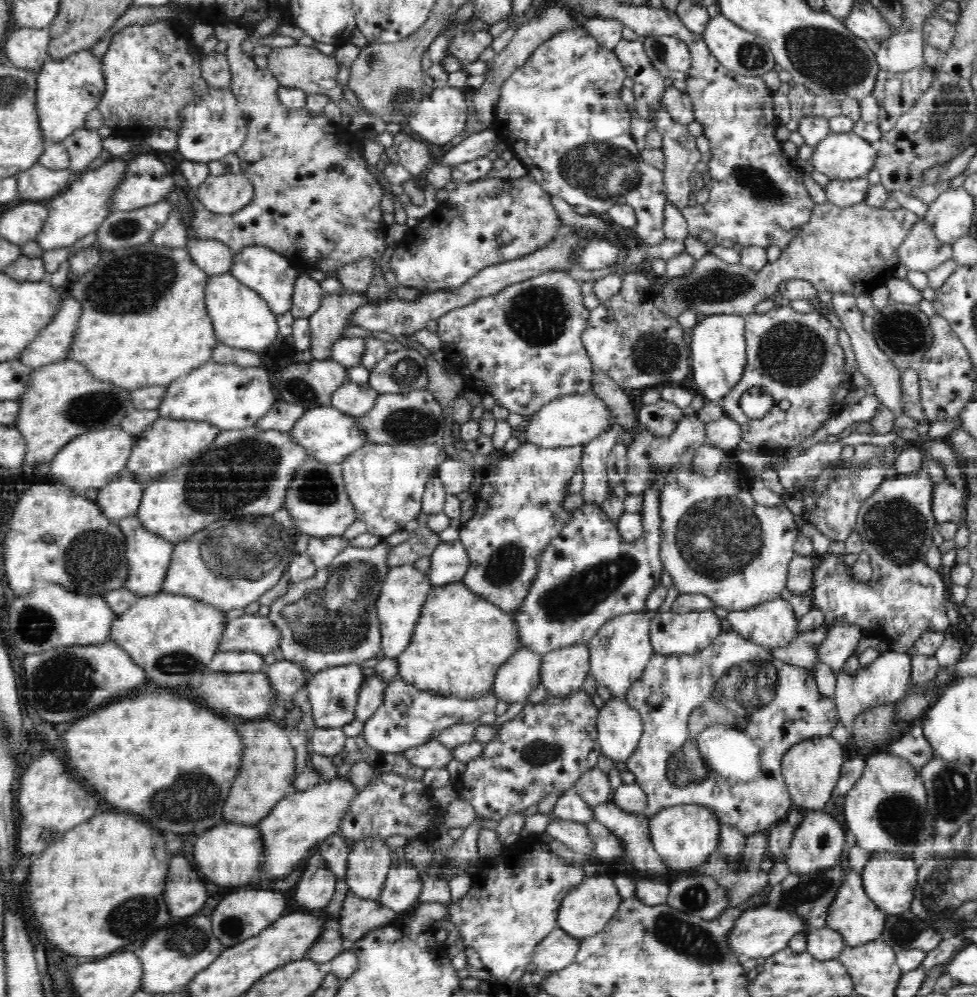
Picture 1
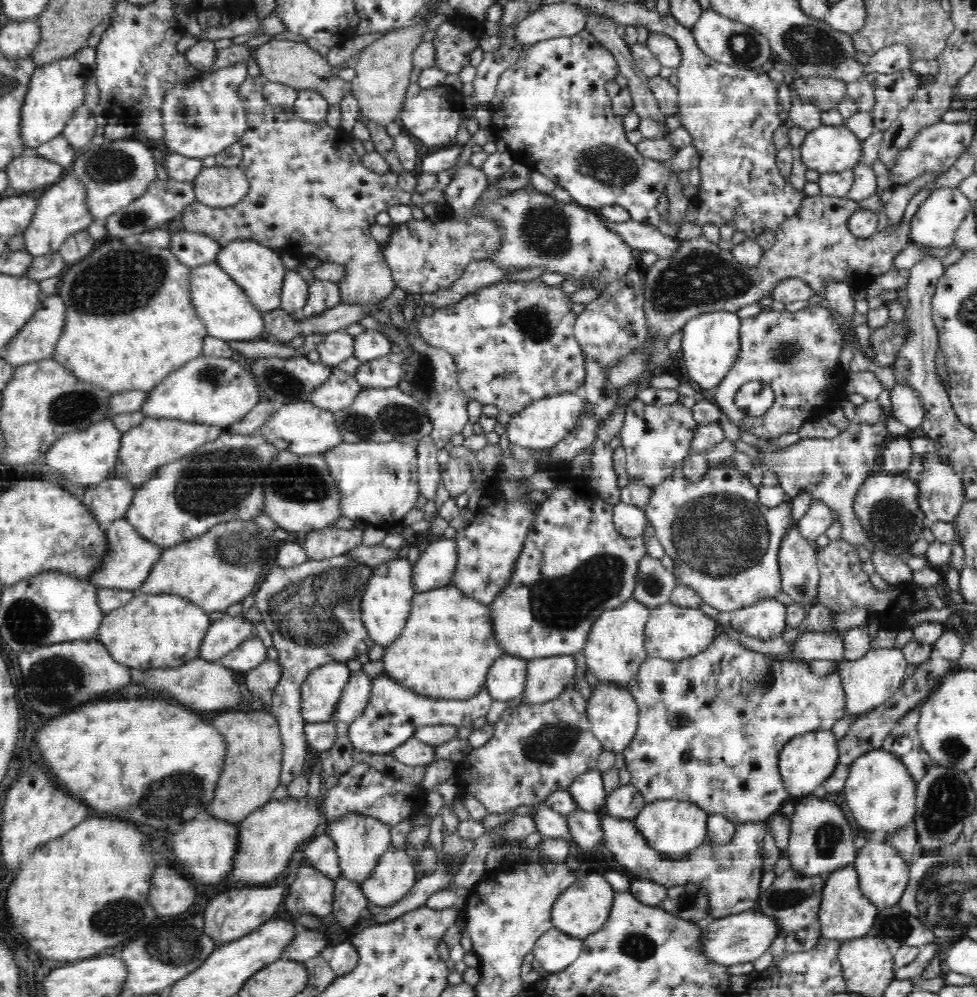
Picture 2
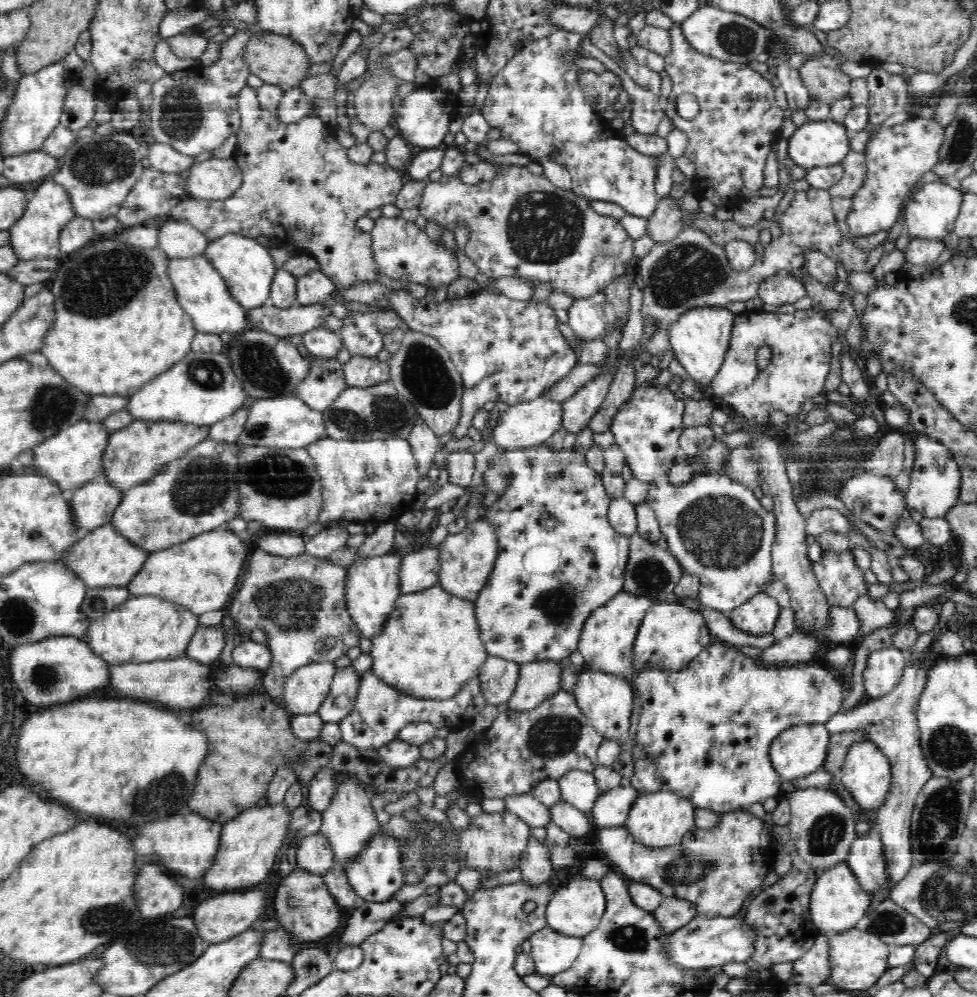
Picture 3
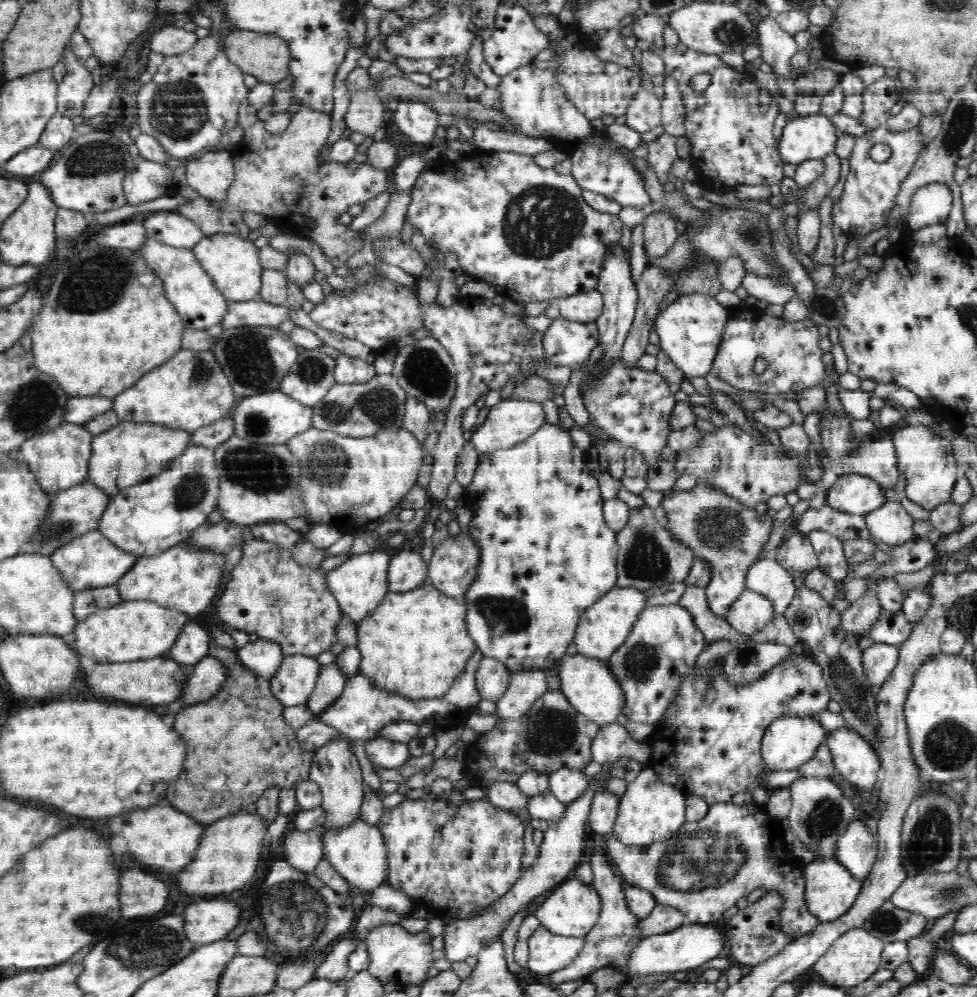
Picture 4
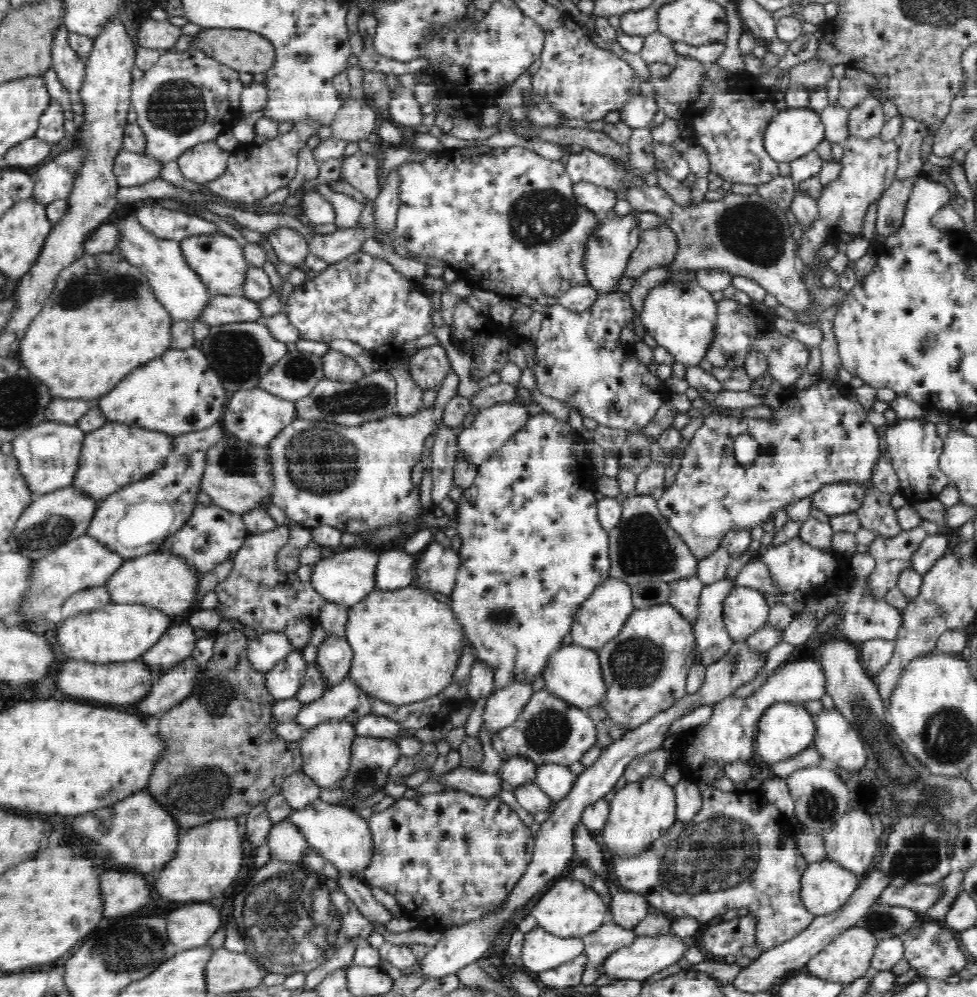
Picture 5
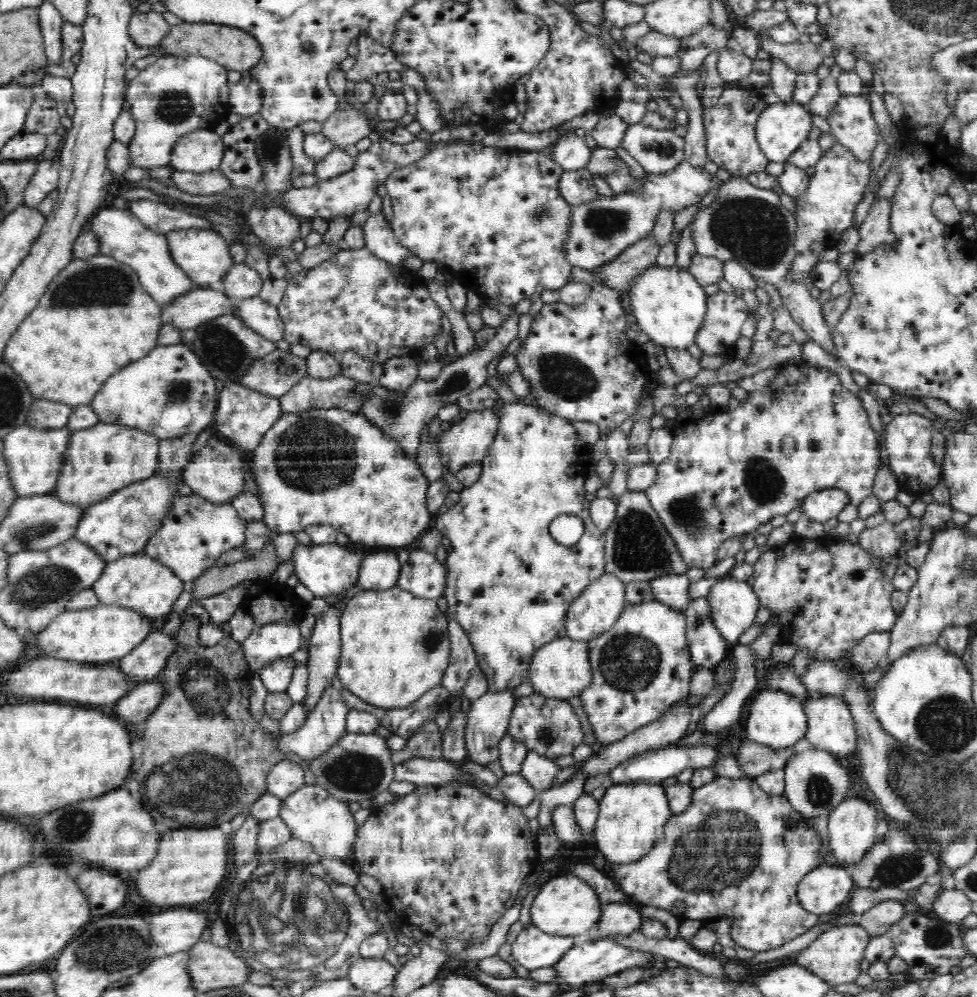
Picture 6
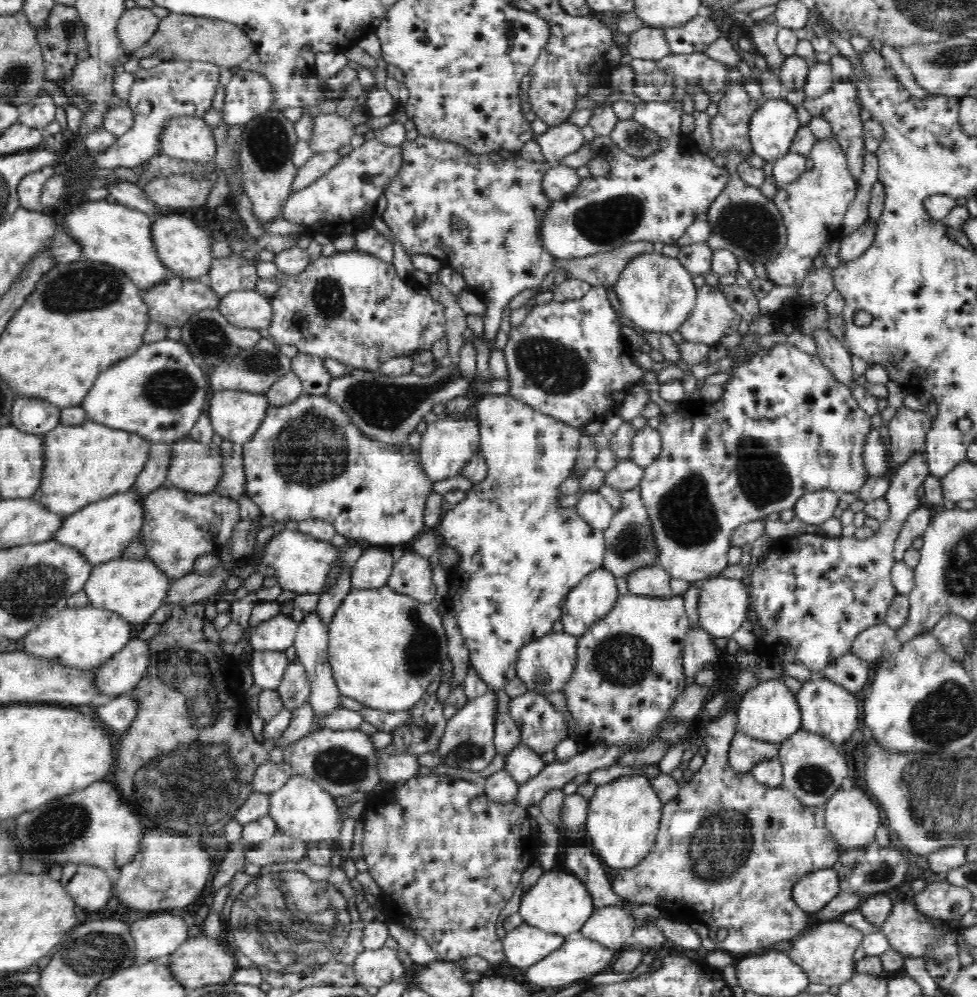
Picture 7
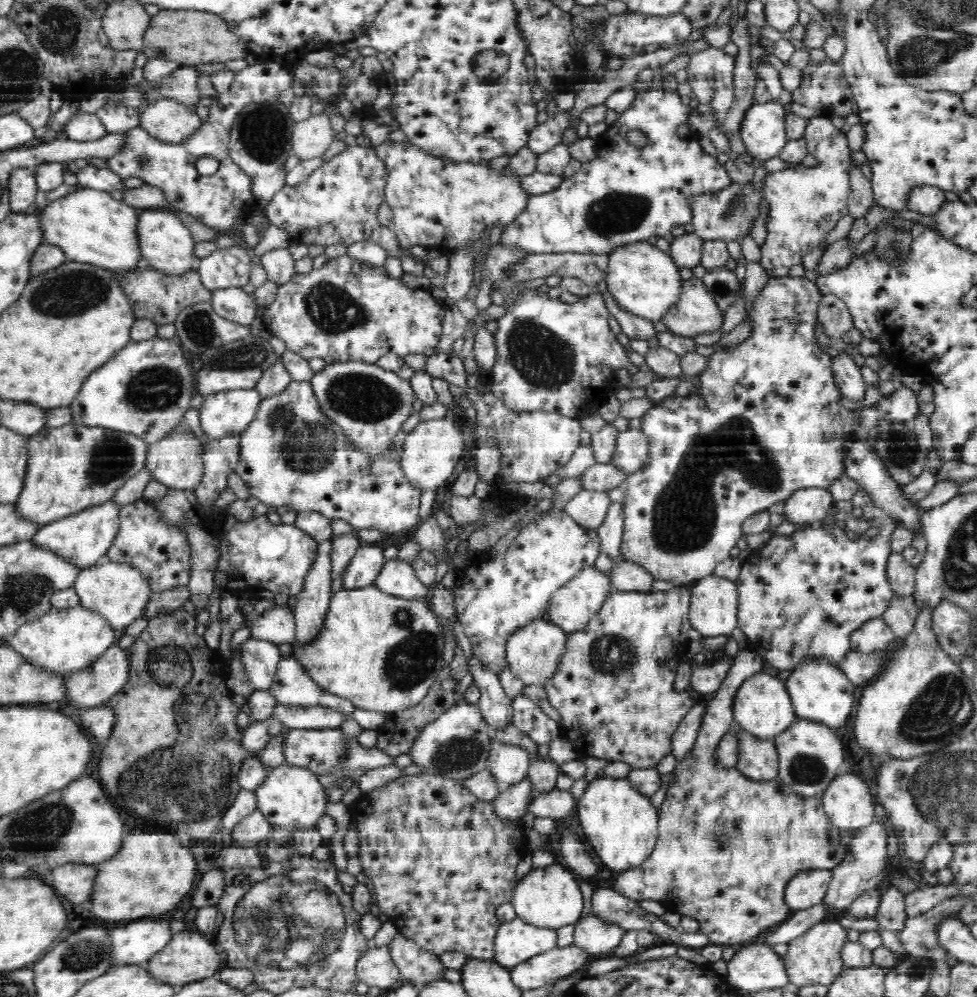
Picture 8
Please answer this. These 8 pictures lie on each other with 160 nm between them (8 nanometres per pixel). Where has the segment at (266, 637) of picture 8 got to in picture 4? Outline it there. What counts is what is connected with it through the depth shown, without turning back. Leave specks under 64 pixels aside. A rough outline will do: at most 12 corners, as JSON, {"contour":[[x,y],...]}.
{"contour":[[258,639],[235,649],[238,662],[270,682],[282,651]]}

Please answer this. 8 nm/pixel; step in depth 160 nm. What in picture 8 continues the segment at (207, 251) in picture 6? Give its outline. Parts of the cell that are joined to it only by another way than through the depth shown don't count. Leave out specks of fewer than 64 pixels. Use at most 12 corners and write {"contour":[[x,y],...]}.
{"contour":[[143,209],[138,269],[180,276],[194,240],[171,209]]}

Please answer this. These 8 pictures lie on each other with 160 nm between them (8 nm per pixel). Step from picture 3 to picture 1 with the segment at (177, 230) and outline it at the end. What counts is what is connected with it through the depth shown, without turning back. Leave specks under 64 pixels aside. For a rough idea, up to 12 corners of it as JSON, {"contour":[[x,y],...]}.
{"contour":[[190,240],[186,249],[210,277],[232,274],[236,254],[216,240]]}

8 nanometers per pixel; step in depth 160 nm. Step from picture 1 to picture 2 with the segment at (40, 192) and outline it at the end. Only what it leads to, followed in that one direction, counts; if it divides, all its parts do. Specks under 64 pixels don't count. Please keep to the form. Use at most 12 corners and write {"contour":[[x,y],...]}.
{"contour":[[33,153],[5,168],[16,192],[46,190],[64,176]]}

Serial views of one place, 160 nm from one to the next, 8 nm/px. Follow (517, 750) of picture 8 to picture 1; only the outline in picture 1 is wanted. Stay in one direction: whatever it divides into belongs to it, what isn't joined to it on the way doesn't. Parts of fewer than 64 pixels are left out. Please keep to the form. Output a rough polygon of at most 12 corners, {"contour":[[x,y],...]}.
{"contour":[[597,767],[572,788],[592,807],[611,800],[609,774]]}

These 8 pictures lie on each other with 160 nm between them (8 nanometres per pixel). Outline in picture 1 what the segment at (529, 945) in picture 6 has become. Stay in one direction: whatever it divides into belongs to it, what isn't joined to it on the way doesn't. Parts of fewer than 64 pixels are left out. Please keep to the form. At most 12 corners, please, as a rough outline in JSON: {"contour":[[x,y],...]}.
{"contour":[[557,926],[536,945],[543,973],[574,962],[579,939]]}

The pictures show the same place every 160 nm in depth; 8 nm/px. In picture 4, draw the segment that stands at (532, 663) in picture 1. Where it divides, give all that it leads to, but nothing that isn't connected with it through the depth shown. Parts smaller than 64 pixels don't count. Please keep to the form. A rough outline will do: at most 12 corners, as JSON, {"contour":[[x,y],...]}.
{"contour":[[482,656],[476,668],[481,697],[497,704],[511,674],[503,662]]}

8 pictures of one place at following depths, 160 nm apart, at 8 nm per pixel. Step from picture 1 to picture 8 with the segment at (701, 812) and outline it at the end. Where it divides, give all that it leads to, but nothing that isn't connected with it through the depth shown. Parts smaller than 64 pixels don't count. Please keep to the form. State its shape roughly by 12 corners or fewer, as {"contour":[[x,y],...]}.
{"contour":[[595,778],[576,814],[596,856],[627,871],[659,812],[626,778]]}

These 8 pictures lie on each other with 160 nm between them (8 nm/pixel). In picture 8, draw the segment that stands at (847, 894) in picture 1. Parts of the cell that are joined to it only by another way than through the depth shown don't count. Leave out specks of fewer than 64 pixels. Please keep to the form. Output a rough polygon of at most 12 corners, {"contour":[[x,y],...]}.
{"contour":[[831,870],[798,873],[786,885],[793,912],[821,903]]}

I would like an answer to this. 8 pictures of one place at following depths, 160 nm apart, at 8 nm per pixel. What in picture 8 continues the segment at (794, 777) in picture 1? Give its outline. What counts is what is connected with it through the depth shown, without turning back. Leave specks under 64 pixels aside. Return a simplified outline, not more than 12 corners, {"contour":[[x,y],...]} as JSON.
{"contour":[[765,671],[734,695],[734,723],[762,740],[798,720],[785,682]]}

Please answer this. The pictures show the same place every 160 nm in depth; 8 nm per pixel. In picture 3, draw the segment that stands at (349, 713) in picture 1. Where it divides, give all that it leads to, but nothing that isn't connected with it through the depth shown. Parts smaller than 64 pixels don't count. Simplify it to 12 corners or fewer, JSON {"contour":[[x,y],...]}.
{"contour":[[333,662],[298,669],[285,686],[291,717],[318,714],[337,670]]}

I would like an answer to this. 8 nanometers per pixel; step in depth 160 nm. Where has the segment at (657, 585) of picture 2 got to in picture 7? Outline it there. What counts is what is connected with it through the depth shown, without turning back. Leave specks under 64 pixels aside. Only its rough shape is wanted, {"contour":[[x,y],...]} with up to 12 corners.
{"contour":[[639,487],[622,491],[603,530],[602,568],[616,577],[657,565]]}

